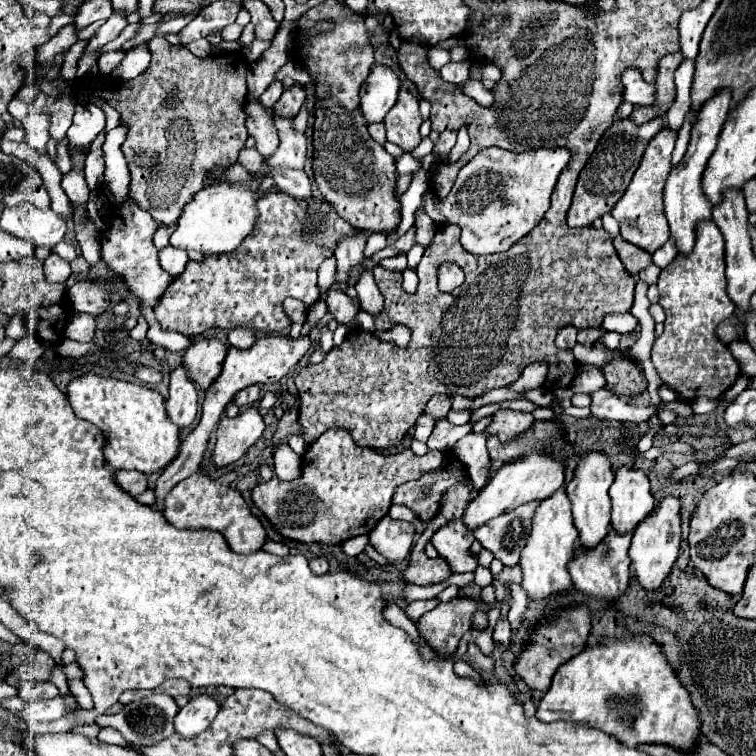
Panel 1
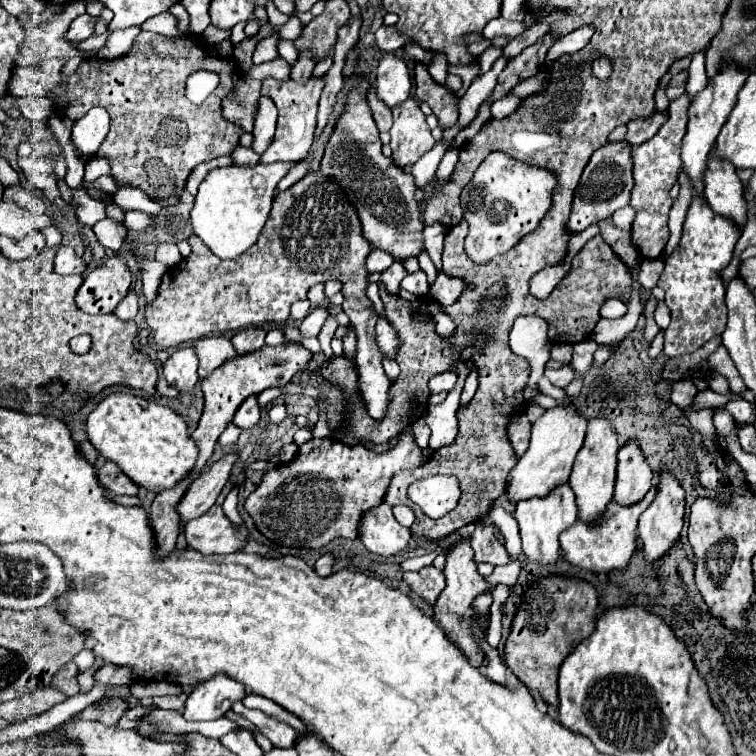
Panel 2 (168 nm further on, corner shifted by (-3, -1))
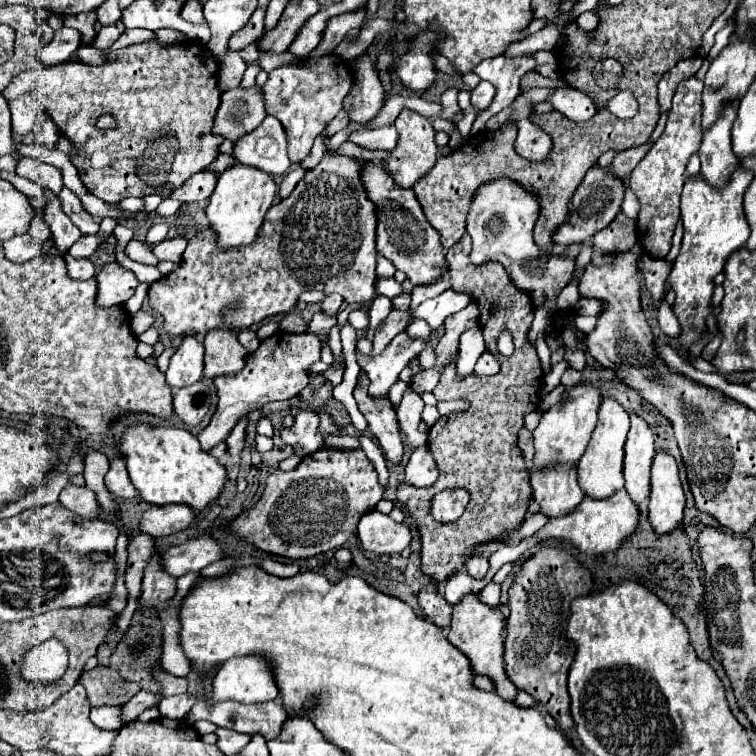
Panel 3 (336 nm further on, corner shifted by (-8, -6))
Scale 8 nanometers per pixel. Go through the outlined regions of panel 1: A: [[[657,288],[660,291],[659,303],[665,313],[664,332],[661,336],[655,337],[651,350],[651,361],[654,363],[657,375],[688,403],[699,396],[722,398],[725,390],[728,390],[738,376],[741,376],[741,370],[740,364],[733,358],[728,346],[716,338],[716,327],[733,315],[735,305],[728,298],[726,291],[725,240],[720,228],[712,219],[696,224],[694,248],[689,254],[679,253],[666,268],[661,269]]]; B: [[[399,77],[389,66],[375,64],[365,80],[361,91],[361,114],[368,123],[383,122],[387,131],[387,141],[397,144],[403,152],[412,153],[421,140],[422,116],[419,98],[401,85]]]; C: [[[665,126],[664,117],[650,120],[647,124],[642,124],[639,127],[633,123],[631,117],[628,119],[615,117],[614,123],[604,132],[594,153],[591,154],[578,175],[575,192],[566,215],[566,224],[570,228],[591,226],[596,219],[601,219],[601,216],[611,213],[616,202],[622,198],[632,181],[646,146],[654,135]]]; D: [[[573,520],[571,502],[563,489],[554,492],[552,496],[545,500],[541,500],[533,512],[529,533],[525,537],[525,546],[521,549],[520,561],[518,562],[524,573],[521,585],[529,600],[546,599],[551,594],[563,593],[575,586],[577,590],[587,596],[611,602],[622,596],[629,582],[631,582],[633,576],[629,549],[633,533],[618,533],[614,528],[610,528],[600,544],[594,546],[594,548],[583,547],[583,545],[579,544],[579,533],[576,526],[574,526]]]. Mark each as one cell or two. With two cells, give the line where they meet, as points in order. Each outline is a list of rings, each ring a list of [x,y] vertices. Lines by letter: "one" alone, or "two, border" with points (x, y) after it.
A: one
B: two, border (401, 85), (397, 100), (383, 117), (383, 121)
C: one
D: two, border (578, 544), (575, 546), (573, 555), (567, 562), (567, 571), (573, 585)

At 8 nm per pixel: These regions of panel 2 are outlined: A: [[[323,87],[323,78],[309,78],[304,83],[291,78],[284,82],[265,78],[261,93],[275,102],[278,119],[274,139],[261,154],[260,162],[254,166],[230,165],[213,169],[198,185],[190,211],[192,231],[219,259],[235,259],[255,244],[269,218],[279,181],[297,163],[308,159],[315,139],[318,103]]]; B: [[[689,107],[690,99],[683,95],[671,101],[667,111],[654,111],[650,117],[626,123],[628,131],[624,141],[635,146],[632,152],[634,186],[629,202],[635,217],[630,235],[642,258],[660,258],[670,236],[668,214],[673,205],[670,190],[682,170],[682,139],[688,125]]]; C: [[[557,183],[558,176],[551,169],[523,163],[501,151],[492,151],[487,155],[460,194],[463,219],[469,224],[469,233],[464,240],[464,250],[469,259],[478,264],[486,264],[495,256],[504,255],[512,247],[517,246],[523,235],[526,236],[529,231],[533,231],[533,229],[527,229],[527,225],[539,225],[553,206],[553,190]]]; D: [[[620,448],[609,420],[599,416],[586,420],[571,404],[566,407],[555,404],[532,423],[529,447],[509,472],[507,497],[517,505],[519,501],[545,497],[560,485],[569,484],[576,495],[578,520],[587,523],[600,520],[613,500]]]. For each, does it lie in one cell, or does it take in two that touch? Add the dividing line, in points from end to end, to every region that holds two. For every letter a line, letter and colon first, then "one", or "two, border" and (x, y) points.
A: two, border (260, 162), (268, 163), (282, 160), (291, 161), (295, 164)
B: two, border (668, 110), (668, 117), (659, 127), (658, 131), (649, 139), (635, 146)
C: one
D: two, border (588, 420), (583, 442), (576, 453), (571, 467), (568, 483)

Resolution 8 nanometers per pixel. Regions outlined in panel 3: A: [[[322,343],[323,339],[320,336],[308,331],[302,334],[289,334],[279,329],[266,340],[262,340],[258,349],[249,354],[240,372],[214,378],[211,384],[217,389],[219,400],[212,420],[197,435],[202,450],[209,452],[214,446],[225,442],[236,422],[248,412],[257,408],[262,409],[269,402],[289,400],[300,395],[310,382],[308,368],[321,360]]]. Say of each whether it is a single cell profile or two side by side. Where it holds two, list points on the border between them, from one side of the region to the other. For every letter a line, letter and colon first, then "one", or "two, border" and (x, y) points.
A: one

